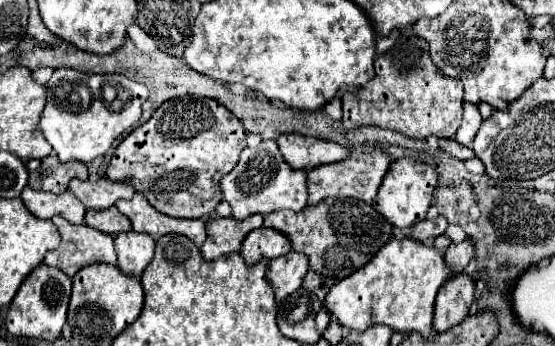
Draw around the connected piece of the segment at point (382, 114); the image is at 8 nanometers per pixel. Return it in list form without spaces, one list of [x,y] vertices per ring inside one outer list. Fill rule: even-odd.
[[[403,31],[389,51],[375,57],[375,77],[359,91],[343,95],[343,127],[355,129],[361,125],[377,125],[383,129],[405,133],[411,139],[425,139],[429,135],[453,137],[457,133],[457,127],[461,125],[461,111],[463,111],[461,105],[463,105],[461,79],[451,79],[443,75],[429,57],[427,41],[411,35],[411,31]]]

